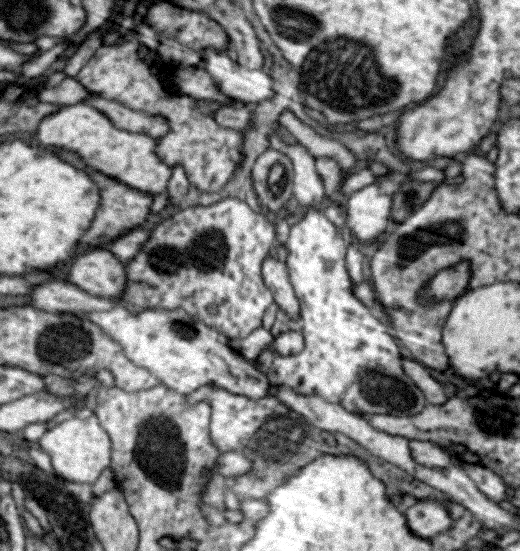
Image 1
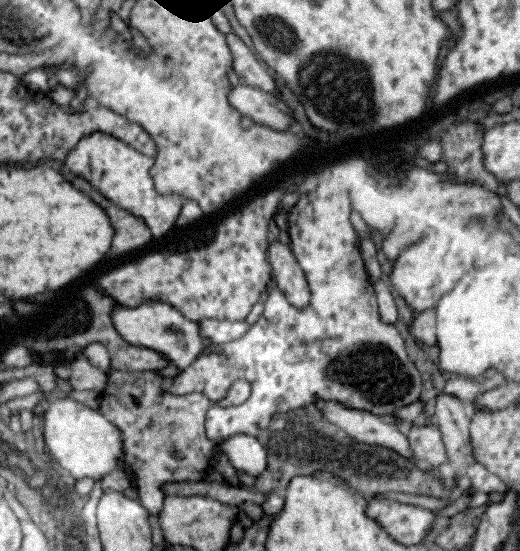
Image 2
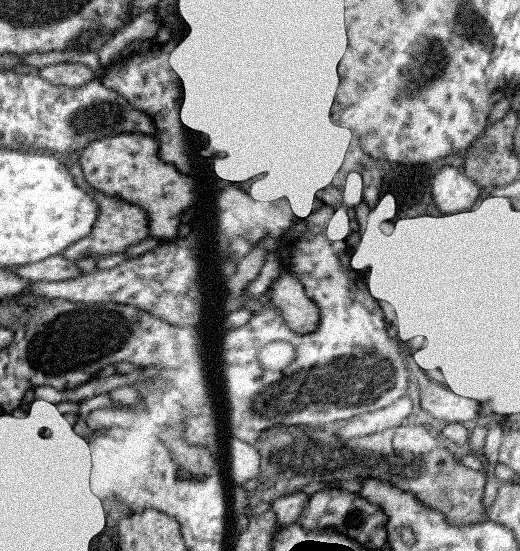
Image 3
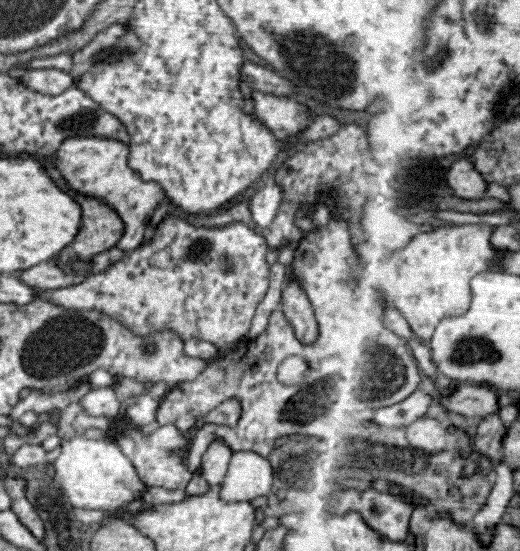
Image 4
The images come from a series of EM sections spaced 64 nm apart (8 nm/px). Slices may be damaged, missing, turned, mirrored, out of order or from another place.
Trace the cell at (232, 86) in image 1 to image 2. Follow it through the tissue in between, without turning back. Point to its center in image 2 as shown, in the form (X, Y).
(262, 108)

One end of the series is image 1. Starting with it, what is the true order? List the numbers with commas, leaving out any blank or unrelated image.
1, 2, 4, 3

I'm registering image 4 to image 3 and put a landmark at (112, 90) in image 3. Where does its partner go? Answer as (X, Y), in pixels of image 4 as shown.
(86, 96)

